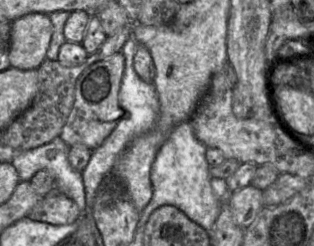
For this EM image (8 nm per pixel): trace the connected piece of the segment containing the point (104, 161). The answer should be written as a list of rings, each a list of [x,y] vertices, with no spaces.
[[[131,37],[121,50],[125,57],[125,70],[119,91],[119,103],[123,110],[123,115],[103,143],[92,150],[89,162],[82,171],[86,207],[89,210],[92,207],[95,195],[103,178],[112,170],[118,156],[134,138],[149,131],[159,117],[159,99],[154,83],[144,82],[134,68],[134,56],[137,50],[137,44],[135,39]]]

